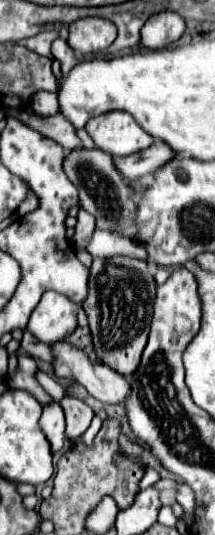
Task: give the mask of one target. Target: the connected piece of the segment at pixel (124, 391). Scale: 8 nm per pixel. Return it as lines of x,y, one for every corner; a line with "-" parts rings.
60,341
54,343
52,349
56,355
54,371
58,377
72,377
104,405
126,403
132,393
132,385
126,377
112,371
110,367
104,367
102,363
92,363
82,351
72,347
70,343

